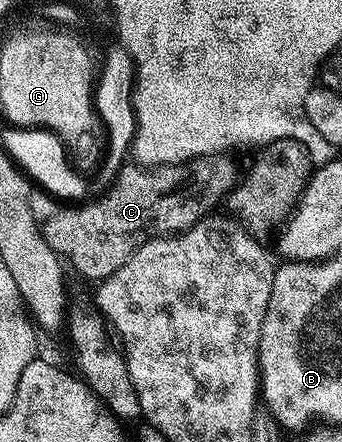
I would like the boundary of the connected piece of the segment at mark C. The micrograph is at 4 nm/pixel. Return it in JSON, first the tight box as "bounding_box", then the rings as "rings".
{"bounding_box":[42,154,236,282],"rings":[[[228,154],[199,156],[181,164],[121,163],[116,179],[107,185],[108,192],[102,193],[97,200],[81,203],[81,208],[60,208],[49,214],[48,221],[42,224],[46,242],[71,271],[73,268],[78,275],[93,282],[105,280],[148,240],[157,236],[175,236],[205,219],[207,212],[204,211],[221,198],[236,178],[236,164],[230,157]]]}

